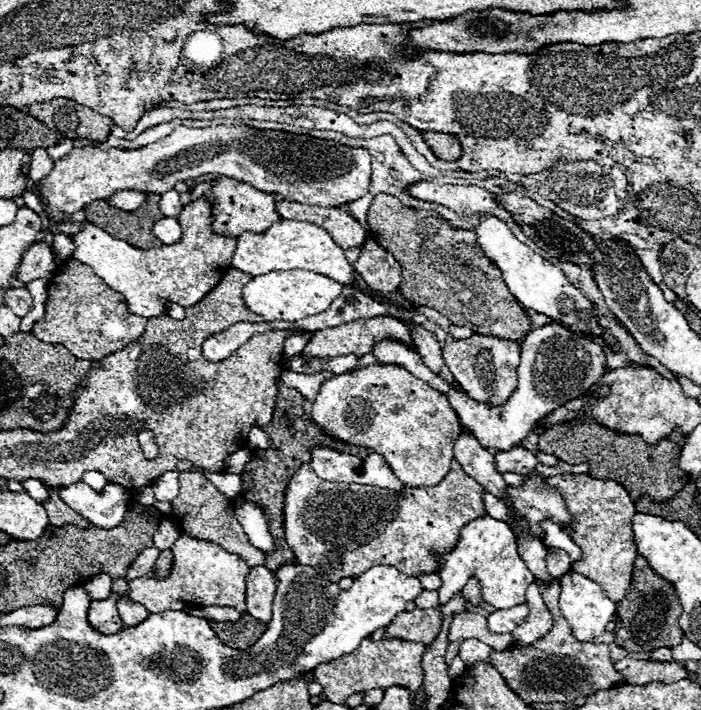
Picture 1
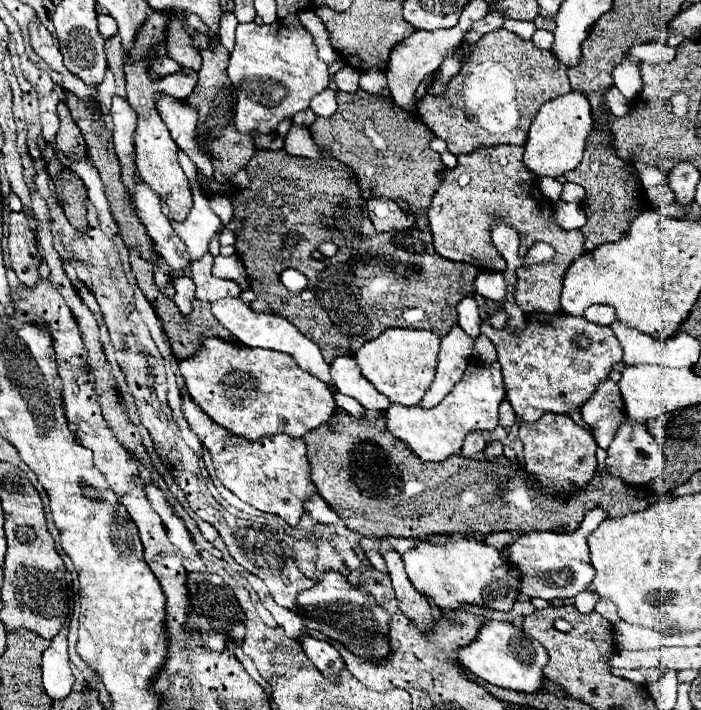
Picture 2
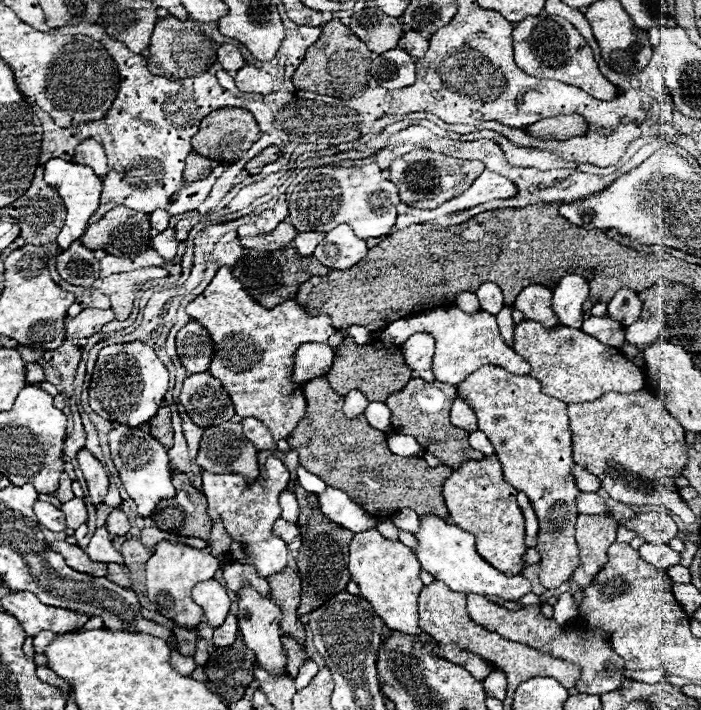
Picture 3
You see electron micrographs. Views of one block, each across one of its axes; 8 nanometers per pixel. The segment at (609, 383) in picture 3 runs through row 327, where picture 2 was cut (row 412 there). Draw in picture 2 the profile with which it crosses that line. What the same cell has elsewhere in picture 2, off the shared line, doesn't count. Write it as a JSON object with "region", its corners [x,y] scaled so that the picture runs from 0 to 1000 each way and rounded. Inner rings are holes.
{"region":[[[693,423],[693,448],[688,451],[685,470],[705,482],[722,538],[722,561],[736,586],[748,594],[762,594],[776,580],[810,583],[816,575],[827,575],[833,563],[845,558],[853,538],[887,507],[884,482],[867,459],[850,459],[830,445],[810,445],[802,439],[767,439],[753,445],[753,459],[742,470],[730,470],[728,465],[708,465],[699,456],[696,445],[708,437],[709,428]]]}

